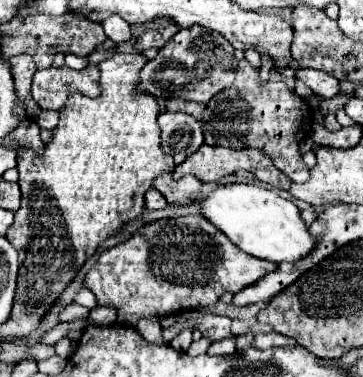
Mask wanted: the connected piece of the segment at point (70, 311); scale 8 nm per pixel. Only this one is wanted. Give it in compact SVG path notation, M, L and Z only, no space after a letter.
M73 303L62 310L59 317L62 322L66 322L76 318L87 318L89 313L90 311L86 307Z

